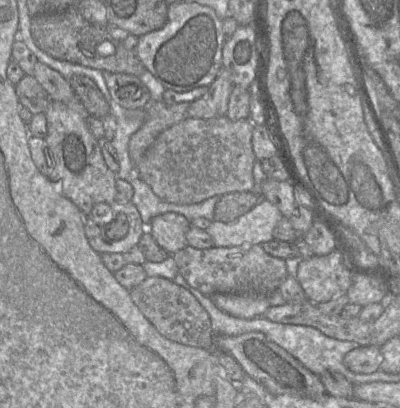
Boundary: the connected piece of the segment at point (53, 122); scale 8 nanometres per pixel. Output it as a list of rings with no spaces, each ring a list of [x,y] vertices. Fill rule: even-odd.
[[[53,100],[49,101],[45,116],[47,134],[44,141],[49,181],[63,196],[71,200],[84,216],[87,216],[96,204],[114,202],[117,174],[105,164],[98,139],[94,138],[87,127],[87,116],[67,104]]]

